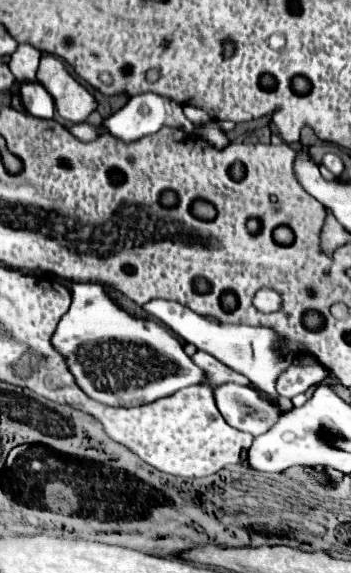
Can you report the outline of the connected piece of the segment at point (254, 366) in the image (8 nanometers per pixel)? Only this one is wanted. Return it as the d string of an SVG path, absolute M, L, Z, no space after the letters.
M155 299L143 305L153 317L157 317L163 325L167 325L175 335L183 341L193 343L199 351L205 351L219 359L223 365L231 367L233 371L245 375L251 383L273 383L277 371L285 371L291 365L291 359L285 359L277 351L277 335L273 329L267 327L249 327L249 325L223 325L215 319L197 315L195 311L165 299Z

